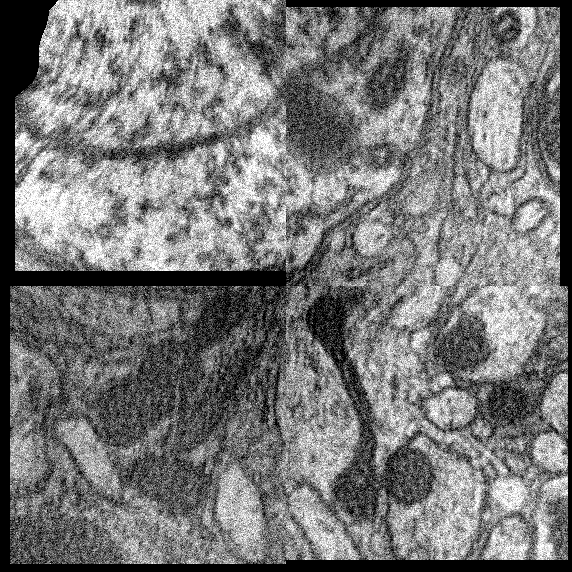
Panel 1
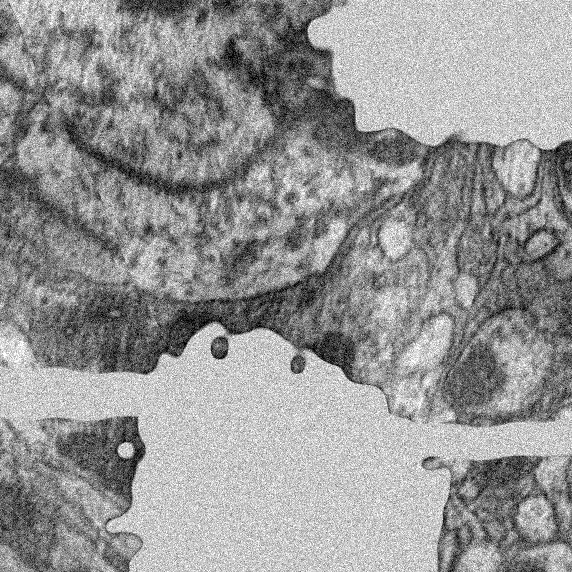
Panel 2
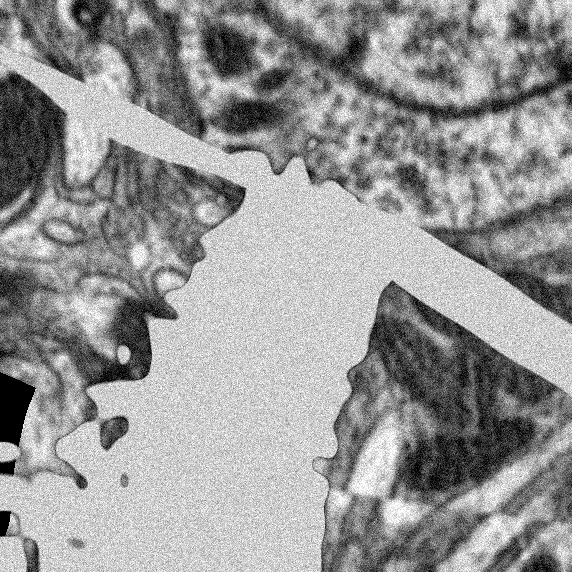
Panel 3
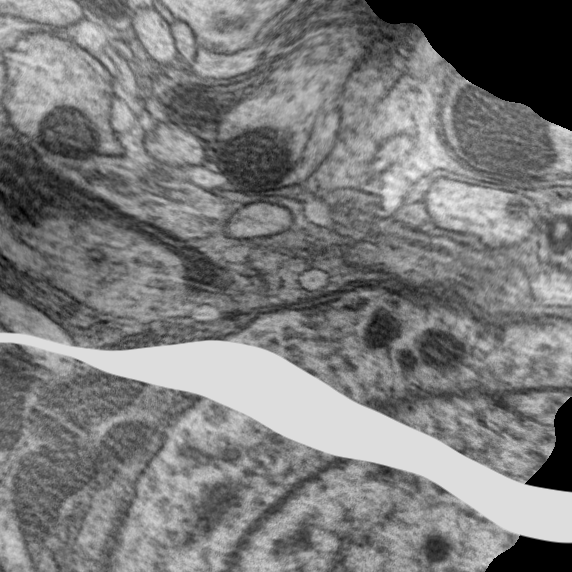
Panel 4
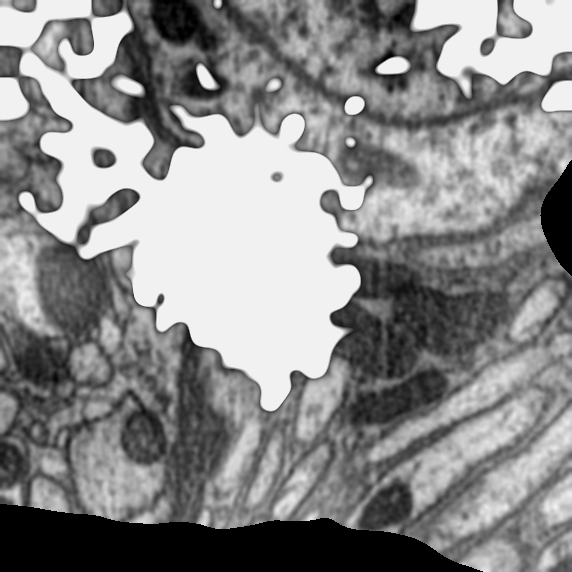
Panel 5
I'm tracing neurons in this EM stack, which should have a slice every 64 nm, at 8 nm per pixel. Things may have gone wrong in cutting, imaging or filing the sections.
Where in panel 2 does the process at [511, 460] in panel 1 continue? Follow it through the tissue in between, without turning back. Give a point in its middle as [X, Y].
[494, 529]

